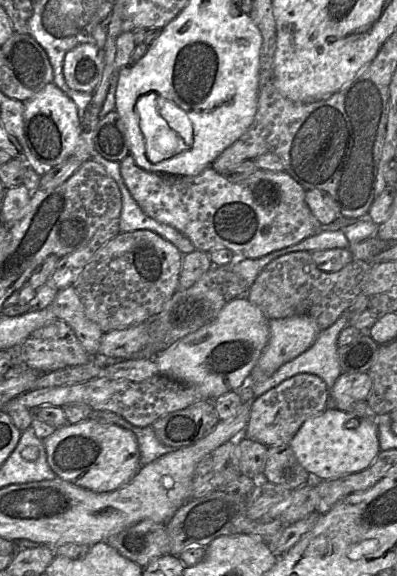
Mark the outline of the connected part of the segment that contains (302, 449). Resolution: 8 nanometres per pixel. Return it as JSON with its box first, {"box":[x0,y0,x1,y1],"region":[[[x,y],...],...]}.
{"box":[289,407,381,480],"region":[[[327,407],[306,420],[289,444],[299,463],[312,479],[318,480],[361,472],[373,463],[381,451],[378,426],[374,421],[335,407]]]}

